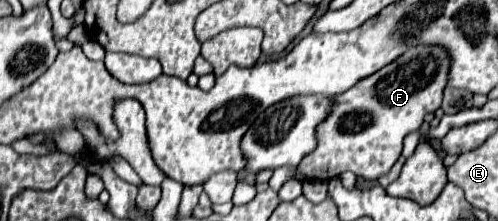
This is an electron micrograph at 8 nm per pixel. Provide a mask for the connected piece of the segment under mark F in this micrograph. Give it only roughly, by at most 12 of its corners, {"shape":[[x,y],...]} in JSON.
{"shape":[[439,46],[333,96],[297,174],[387,174],[441,106]]}

